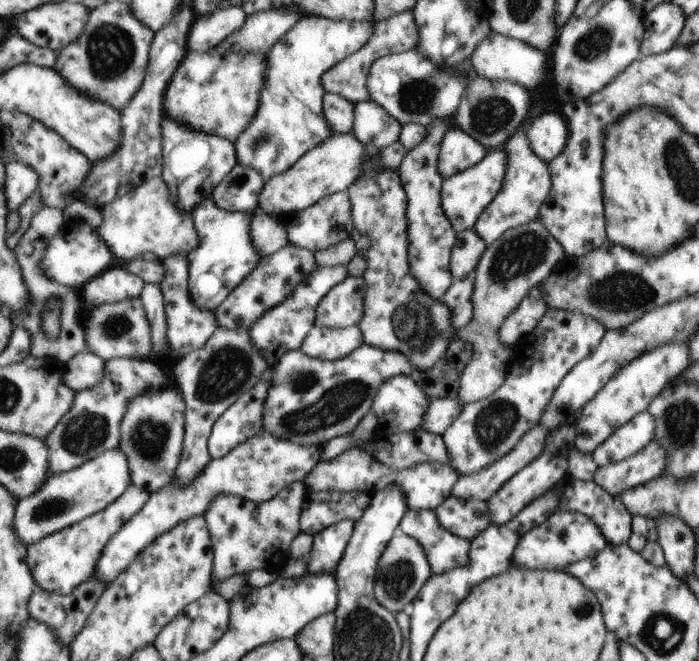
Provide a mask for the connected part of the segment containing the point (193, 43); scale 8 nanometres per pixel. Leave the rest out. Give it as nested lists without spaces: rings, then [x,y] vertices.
[[[225,8],[225,10],[218,10],[208,15],[203,15],[194,19],[193,24],[190,26],[189,39],[186,40],[187,51],[205,52],[213,49],[230,35],[233,31],[237,31],[239,27],[245,22],[247,14],[237,8]]]

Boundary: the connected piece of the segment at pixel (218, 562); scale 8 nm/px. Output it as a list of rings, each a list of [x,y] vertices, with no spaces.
[[[297,481],[283,488],[271,500],[259,504],[232,494],[215,496],[204,514],[207,528],[210,528],[211,544],[213,544],[212,584],[217,585],[222,580],[229,579],[230,576],[254,570],[277,572],[289,558],[290,544],[301,534],[298,518],[307,497],[307,486]]]

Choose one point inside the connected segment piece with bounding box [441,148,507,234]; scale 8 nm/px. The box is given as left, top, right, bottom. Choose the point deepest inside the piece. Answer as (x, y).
(464, 196)

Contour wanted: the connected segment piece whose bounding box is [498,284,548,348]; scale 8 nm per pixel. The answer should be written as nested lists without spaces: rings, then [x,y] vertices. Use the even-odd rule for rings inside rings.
[[[537,284],[531,288],[518,307],[507,316],[501,331],[498,332],[498,339],[504,345],[514,348],[521,336],[532,332],[547,309],[548,306],[542,297],[539,284]]]

